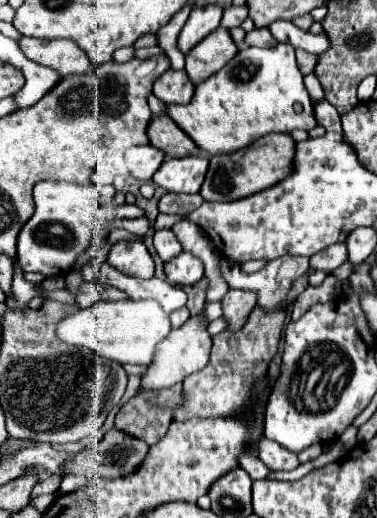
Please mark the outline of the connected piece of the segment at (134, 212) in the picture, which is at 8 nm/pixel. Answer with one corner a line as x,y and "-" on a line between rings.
125,204
125,206
117,206
117,216
119,218
139,218
139,216
145,216
145,210
141,210
139,206
135,204

